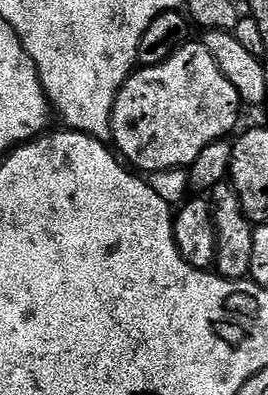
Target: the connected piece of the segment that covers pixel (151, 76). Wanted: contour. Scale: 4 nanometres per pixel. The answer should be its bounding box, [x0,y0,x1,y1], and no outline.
[111,41,243,172]

